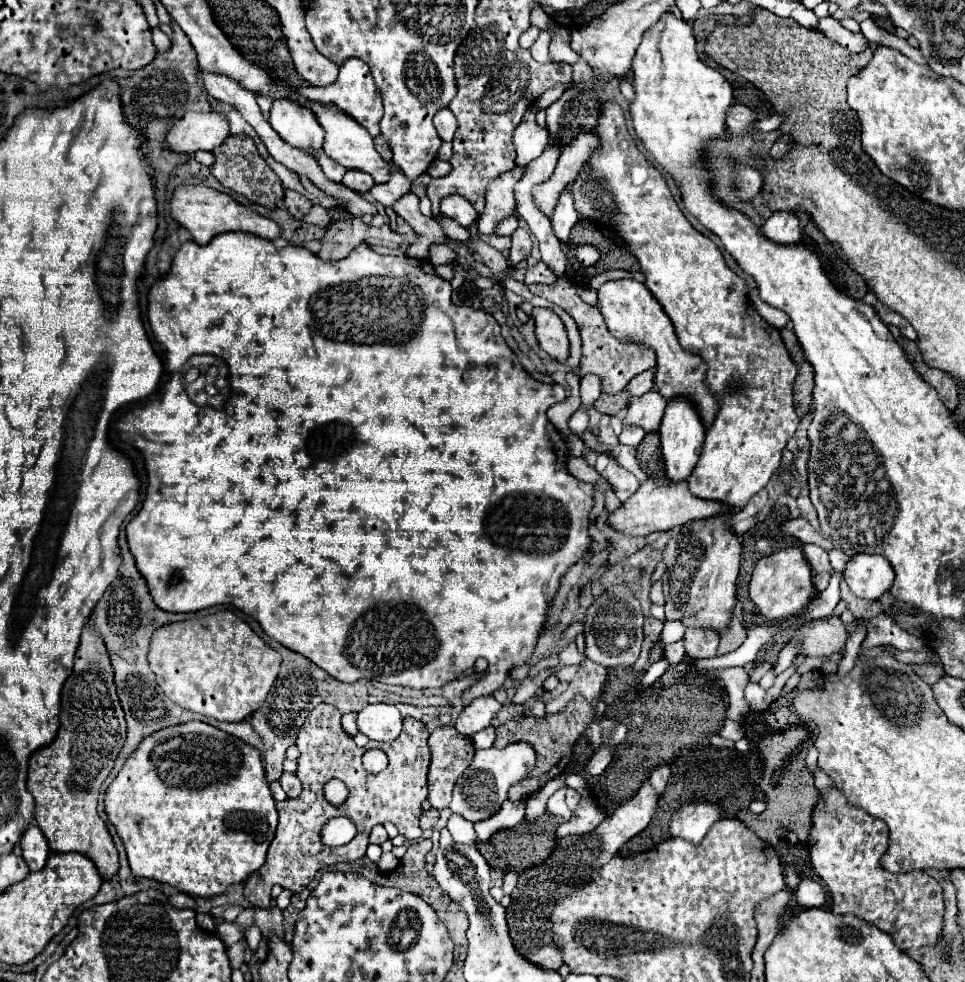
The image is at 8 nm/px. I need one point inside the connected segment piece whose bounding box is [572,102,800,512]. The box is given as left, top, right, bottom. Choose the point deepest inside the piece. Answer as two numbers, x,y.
750,373

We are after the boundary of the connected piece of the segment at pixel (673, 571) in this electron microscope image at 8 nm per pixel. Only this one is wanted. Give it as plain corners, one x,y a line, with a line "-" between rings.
716,518
704,522
692,522
688,526
688,534
680,534
672,538
662,556
662,560
668,566
668,572
662,576
664,598
666,598
666,620
682,620
686,626
694,626
694,628
722,630
730,622
730,614
734,608
736,578
740,570
740,552
742,548
732,528
726,524
718,524

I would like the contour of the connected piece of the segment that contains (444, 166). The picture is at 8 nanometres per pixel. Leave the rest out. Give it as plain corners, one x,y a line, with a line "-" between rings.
434,160
434,162
432,162
432,166
428,168
428,174
430,174
432,178
440,178
440,176
446,176
446,174
450,174
450,170
452,170
452,164
450,164
450,162

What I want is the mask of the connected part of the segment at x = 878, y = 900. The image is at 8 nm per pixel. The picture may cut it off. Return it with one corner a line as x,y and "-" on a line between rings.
838,790
822,794
820,802
816,804
814,828
812,828
812,834
808,840
808,848
810,848
810,862
816,870
816,874
824,880
824,884
828,886
828,892
832,894
832,904
834,904
832,912
834,914
854,914
854,916
862,918
864,922
890,934
894,938
894,944
900,950
908,950
912,946
936,944
940,940
942,914
944,914
942,886
922,870
912,870
906,874
890,874
888,870
884,870
880,860
888,848
886,824
882,820
866,814
864,810
850,806
848,800

